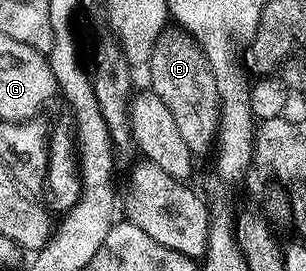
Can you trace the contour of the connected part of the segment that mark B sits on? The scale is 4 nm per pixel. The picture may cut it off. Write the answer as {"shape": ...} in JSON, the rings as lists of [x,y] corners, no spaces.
{"shape":[[[180,27],[166,28],[156,43],[147,66],[151,92],[159,95],[167,103],[167,111],[175,119],[183,143],[193,153],[194,158],[201,159],[204,153],[212,154],[217,144],[217,128],[221,122],[221,104],[219,87],[215,75],[199,47],[199,43]]]}

